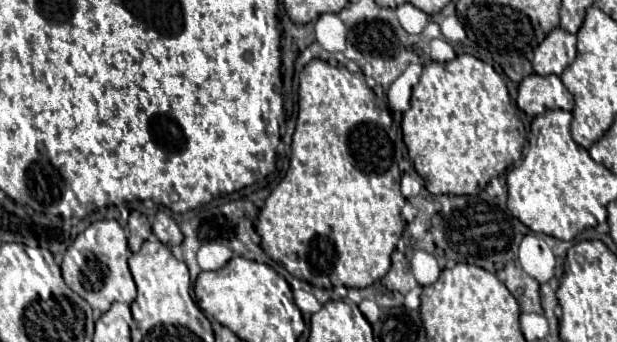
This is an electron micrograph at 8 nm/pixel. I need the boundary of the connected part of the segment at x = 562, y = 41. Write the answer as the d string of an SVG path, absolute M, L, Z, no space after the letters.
M553 28L545 40L535 48L535 58L533 58L533 70L541 76L545 74L561 74L577 54L577 38L575 34Z

